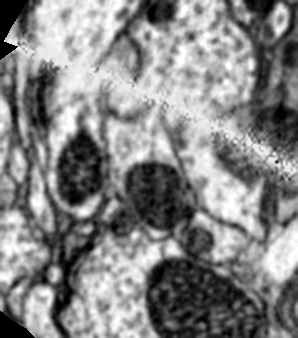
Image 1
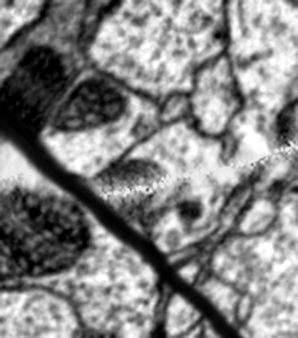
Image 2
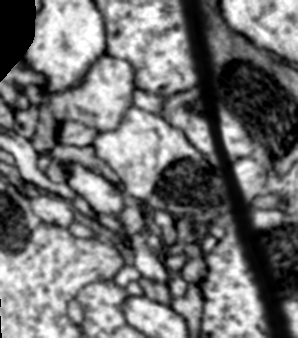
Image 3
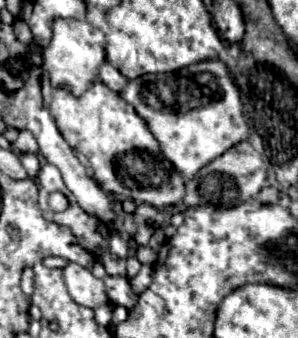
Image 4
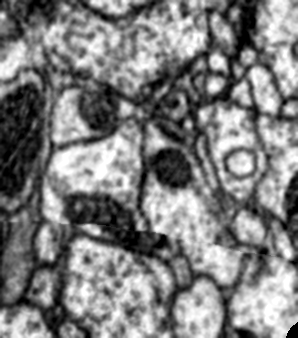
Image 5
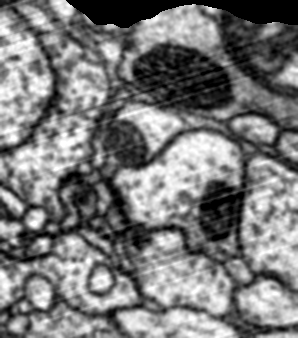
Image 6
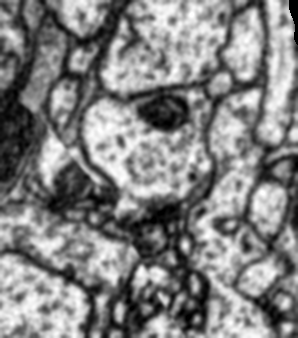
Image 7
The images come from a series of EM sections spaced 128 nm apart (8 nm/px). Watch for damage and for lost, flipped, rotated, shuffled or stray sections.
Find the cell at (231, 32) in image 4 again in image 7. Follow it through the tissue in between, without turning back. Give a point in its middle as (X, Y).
(62, 103)

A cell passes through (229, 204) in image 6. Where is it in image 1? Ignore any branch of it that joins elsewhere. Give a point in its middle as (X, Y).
(226, 164)

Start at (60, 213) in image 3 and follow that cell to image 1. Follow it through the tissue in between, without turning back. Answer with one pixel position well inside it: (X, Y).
(18, 166)

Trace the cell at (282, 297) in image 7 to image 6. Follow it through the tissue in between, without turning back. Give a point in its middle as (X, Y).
(17, 324)

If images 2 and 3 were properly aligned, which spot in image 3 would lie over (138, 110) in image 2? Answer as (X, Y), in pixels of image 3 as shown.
(194, 104)

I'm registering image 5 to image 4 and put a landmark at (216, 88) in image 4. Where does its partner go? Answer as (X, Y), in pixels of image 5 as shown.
(54, 199)

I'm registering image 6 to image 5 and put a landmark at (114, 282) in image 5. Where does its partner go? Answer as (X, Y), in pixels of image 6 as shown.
(277, 210)

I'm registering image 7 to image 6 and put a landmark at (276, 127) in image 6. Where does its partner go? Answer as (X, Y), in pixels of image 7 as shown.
(65, 59)

